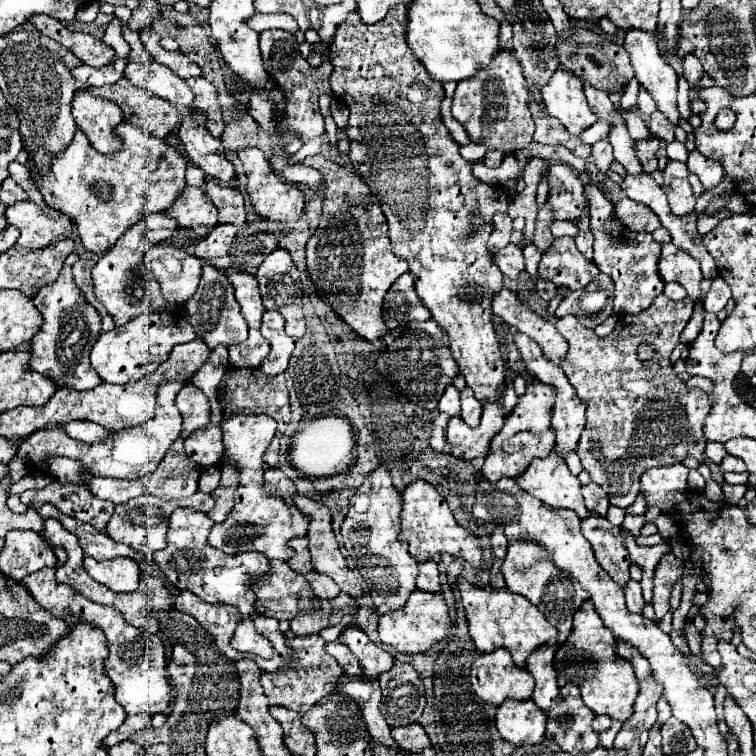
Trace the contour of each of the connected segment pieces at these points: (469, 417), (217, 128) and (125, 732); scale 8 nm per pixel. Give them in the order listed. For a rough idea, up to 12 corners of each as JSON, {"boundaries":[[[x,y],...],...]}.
{"boundaries":[[[473,390],[461,392],[461,418],[477,428],[483,406],[473,396]],[[205,78],[187,80],[193,110],[205,116],[207,130],[223,134],[217,90]],[[149,714],[127,716],[121,728],[105,738],[103,746],[111,748],[127,740],[133,732],[149,724]]]}

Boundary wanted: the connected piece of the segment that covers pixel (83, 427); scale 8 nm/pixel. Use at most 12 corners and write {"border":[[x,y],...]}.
{"border":[[69,422],[63,430],[71,438],[89,442],[111,434],[93,422]]}

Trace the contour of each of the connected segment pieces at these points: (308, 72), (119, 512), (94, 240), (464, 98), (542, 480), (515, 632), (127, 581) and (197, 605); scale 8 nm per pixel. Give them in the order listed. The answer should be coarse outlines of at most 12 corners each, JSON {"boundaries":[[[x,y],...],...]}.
{"boundaries":[[[265,30],[263,66],[285,96],[283,138],[325,132],[330,61],[309,66],[291,32]],[[177,500],[115,506],[107,534],[143,556],[165,548]],[[129,122],[97,152],[79,128],[33,182],[107,252],[151,212],[153,184],[185,188],[187,156]],[[501,50],[457,84],[471,142],[513,154],[533,142],[527,84]],[[555,456],[531,462],[515,482],[555,508],[589,516],[581,482]],[[457,588],[471,640],[483,654],[529,654],[557,634],[507,588]],[[85,554],[87,574],[113,592],[135,592],[141,570],[131,558],[99,562]],[[189,590],[175,608],[191,614],[215,638],[221,654],[239,660],[229,644],[241,616],[235,606],[201,602]]]}

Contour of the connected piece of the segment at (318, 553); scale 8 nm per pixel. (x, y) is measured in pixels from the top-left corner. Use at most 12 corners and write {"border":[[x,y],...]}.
{"border":[[295,494],[311,520],[313,568],[353,596],[355,580],[331,530],[323,502]]}

